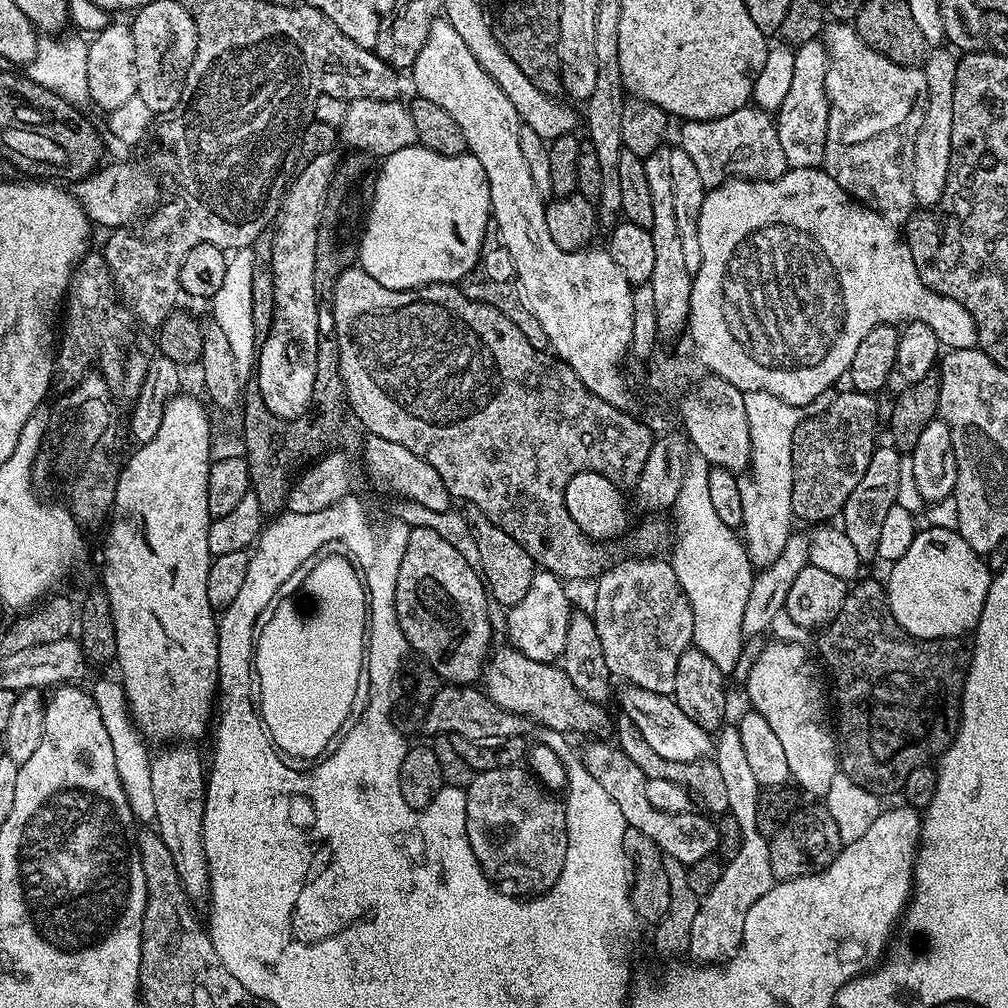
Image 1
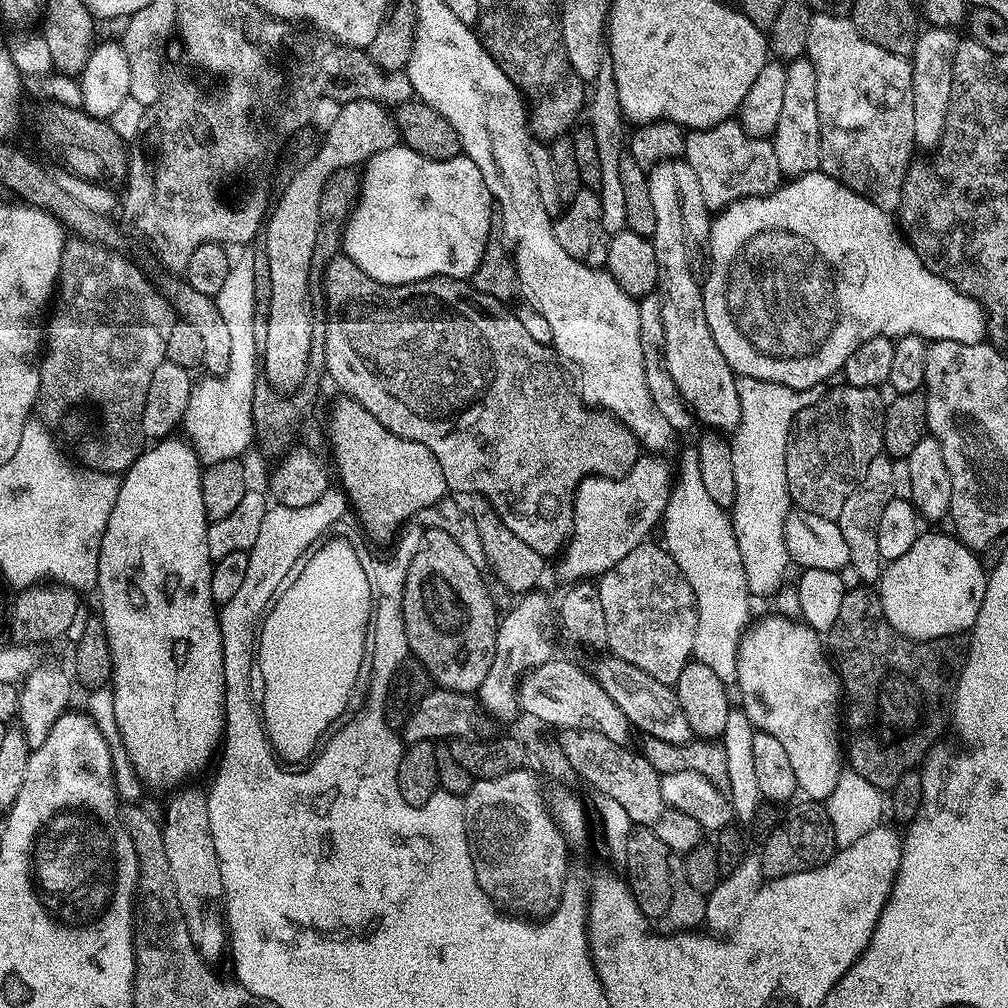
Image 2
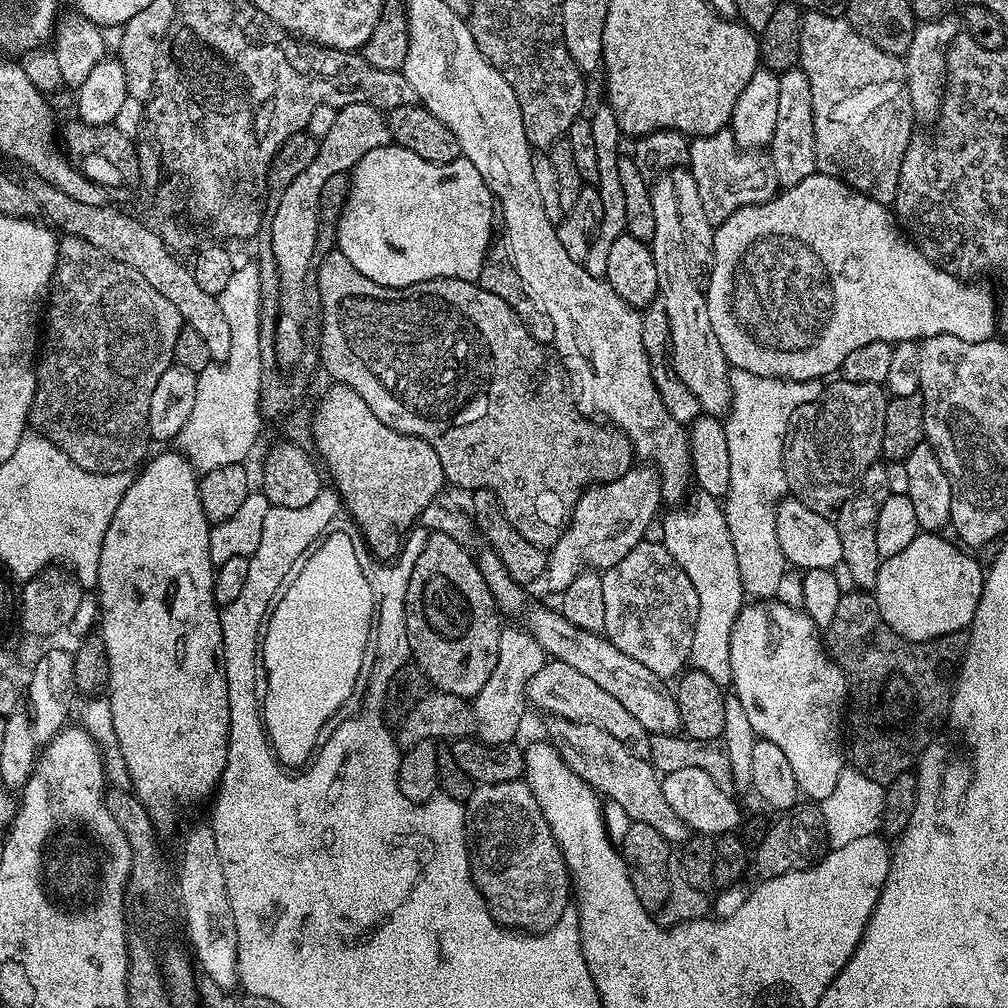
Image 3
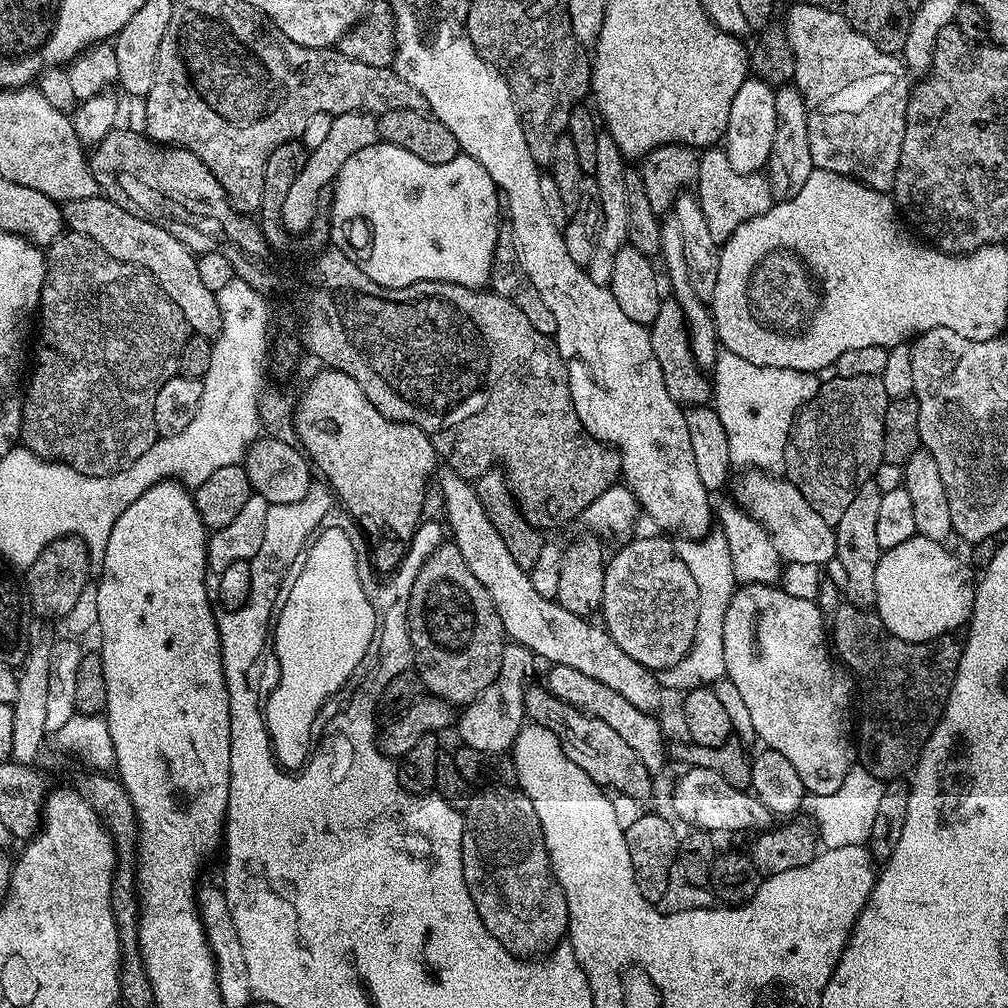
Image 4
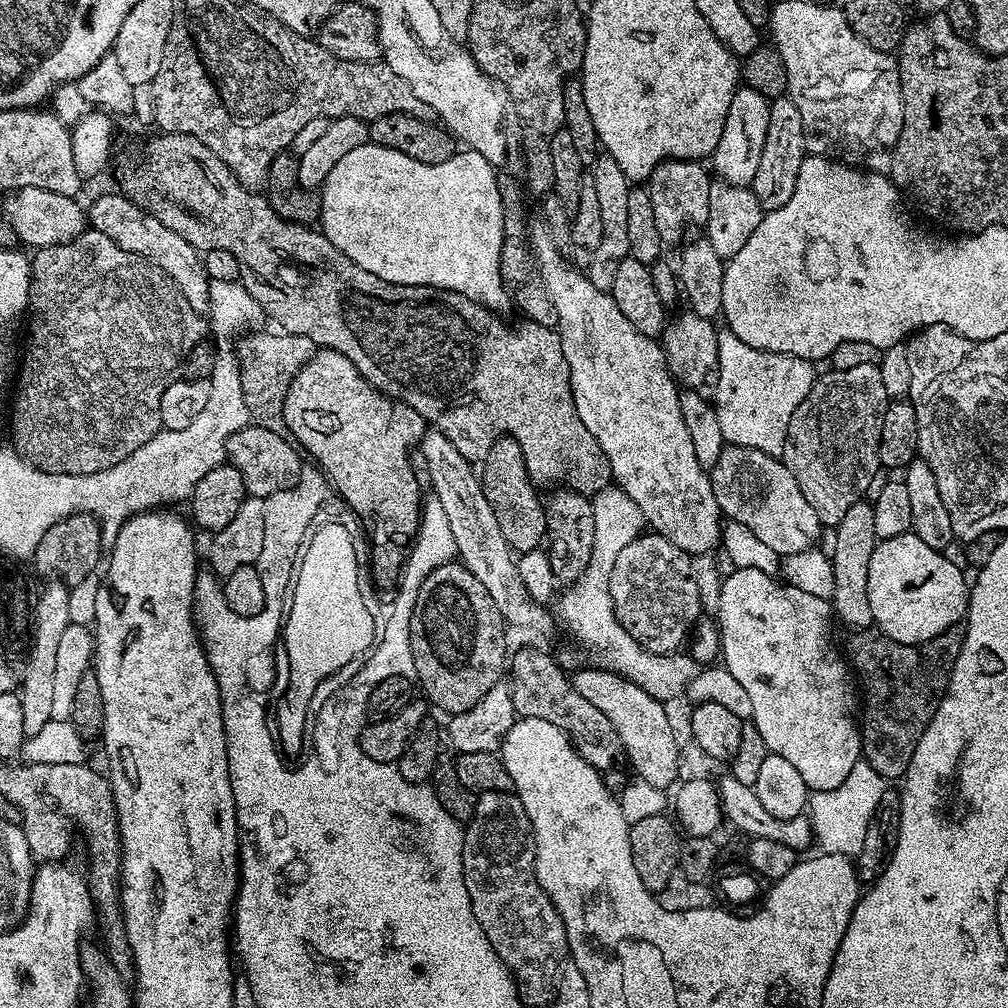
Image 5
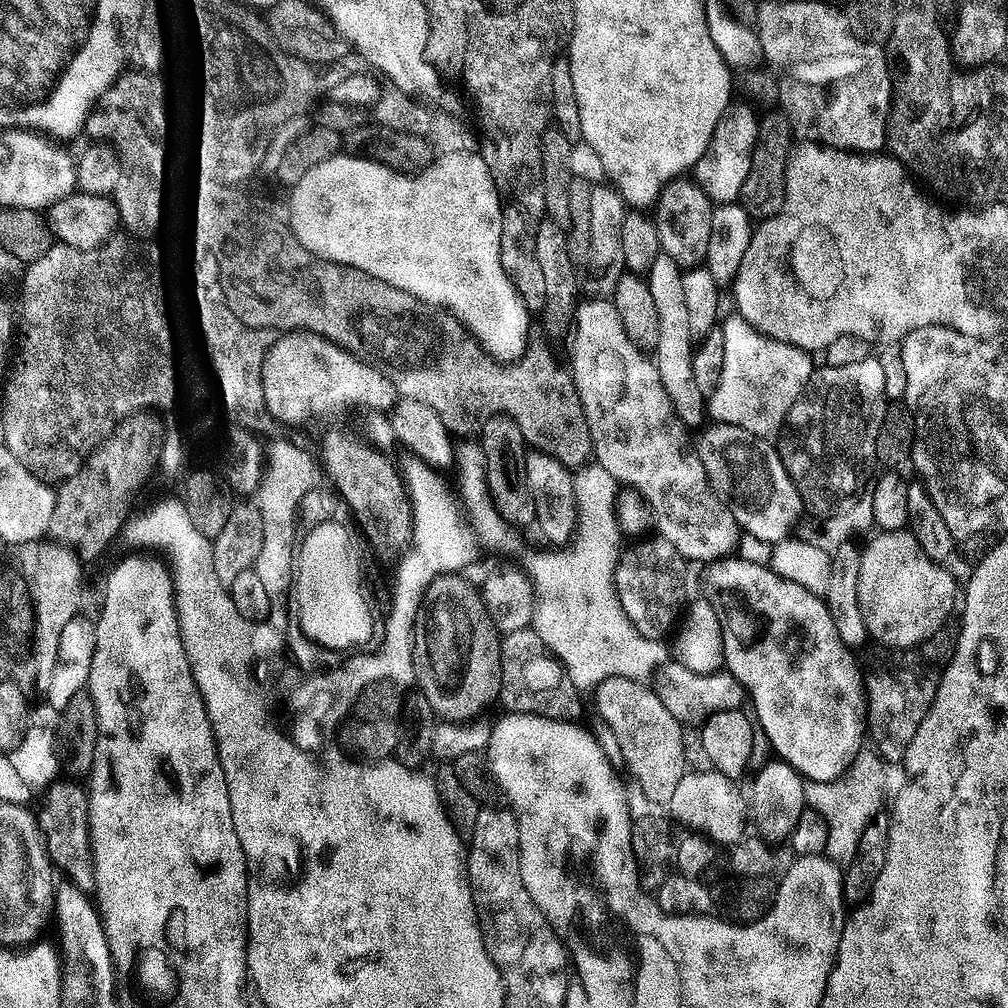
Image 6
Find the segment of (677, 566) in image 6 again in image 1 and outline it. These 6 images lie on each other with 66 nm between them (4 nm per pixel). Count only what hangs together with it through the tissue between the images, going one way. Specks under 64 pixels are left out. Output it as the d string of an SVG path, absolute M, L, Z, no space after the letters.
M633 557L617 561L596 582L596 598L592 617L598 638L602 643L603 657L613 677L651 693L672 695L677 678L678 659L693 643L694 616L685 592L669 561L657 557Z

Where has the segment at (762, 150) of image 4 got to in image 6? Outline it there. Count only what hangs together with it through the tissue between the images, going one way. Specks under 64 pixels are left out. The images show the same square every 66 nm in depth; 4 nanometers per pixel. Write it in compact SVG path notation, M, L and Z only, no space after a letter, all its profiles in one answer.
M748 102L729 104L724 109L722 118L718 118L718 126L714 126L714 138L706 154L698 158L694 169L696 183L716 204L739 201L742 182L746 182L746 174L750 174L750 162L754 158L754 146L758 142L759 125L757 109Z

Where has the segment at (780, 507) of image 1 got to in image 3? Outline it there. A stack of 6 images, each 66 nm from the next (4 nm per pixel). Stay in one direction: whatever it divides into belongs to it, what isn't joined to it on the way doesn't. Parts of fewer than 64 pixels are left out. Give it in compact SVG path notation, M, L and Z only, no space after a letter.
M732 368L728 377L732 387L732 407L723 421L726 443L730 446L730 492L723 497L722 507L730 530L730 542L738 558L738 574L742 578L745 597L764 602L775 597L778 584L786 571L782 546L778 546L778 505L789 495L788 479L784 469L786 441L796 411L806 402L814 402L824 395L824 380L779 380L769 376L750 374L741 368Z

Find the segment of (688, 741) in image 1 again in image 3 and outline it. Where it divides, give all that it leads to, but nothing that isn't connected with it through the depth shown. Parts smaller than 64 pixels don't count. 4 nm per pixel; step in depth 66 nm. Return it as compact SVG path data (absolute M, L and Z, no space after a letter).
M548 608L534 609L526 627L551 659L574 666L574 670L586 674L586 678L598 682L606 694L618 698L618 702L622 702L622 706L642 722L645 732L652 736L670 736L681 731L675 695L669 689L667 692L663 688L665 685L646 666L622 653L603 635L582 630L561 616L559 611L552 609L551 612Z

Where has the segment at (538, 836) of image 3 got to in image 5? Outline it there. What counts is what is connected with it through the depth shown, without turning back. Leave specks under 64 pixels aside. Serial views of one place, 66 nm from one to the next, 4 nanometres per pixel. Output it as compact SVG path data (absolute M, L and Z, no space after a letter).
M482 792L474 804L471 820L464 828L462 846L462 870L466 882L466 894L470 894L470 906L482 934L490 938L494 954L508 968L516 981L517 989L525 1003L544 1004L548 1000L548 991L552 988L552 979L561 971L560 963L568 956L566 926L550 898L536 881L536 849L529 837L532 827L528 824L528 815L522 802L512 792Z

